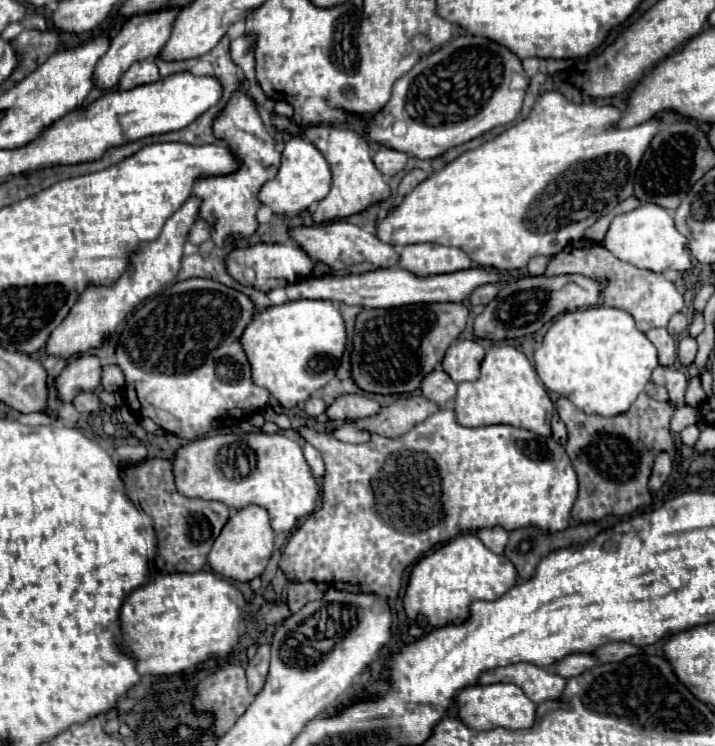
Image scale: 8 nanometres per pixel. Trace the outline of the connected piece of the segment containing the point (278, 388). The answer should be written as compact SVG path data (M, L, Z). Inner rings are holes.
M294 300L256 314L246 326L240 344L252 366L252 382L266 388L284 408L294 408L334 378L346 346L346 330L332 302Z

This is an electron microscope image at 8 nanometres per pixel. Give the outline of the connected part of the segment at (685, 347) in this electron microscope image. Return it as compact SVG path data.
M684 334L678 342L678 360L682 366L688 366L694 362L694 356L696 356L696 340Z

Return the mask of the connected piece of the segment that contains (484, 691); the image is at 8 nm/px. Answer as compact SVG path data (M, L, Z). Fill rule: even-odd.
M490 684L490 686L466 686L460 690L456 698L456 706L464 724L474 730L492 730L492 728L506 728L506 730L524 730L532 728L536 720L536 704L516 686L516 684Z

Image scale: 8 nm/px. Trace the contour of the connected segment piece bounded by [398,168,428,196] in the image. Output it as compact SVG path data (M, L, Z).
M414 168L414 170L410 170L404 178L402 178L402 182L400 182L400 186L398 186L398 194L400 196L406 196L412 188L416 188L422 180L426 180L426 172L424 170L420 170L420 168Z

